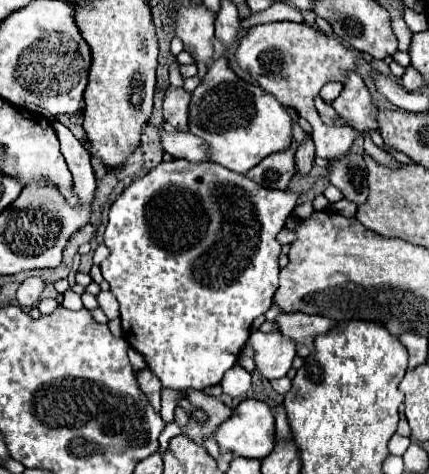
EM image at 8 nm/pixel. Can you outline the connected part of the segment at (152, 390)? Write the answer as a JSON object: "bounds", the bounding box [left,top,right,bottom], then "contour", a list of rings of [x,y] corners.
{"bounds":[137,368,162,411],"contour":[[[145,368],[137,373],[137,383],[140,385],[140,389],[144,391],[144,395],[148,397],[150,405],[160,411],[160,391],[162,391],[161,381],[150,371],[150,369]]]}

